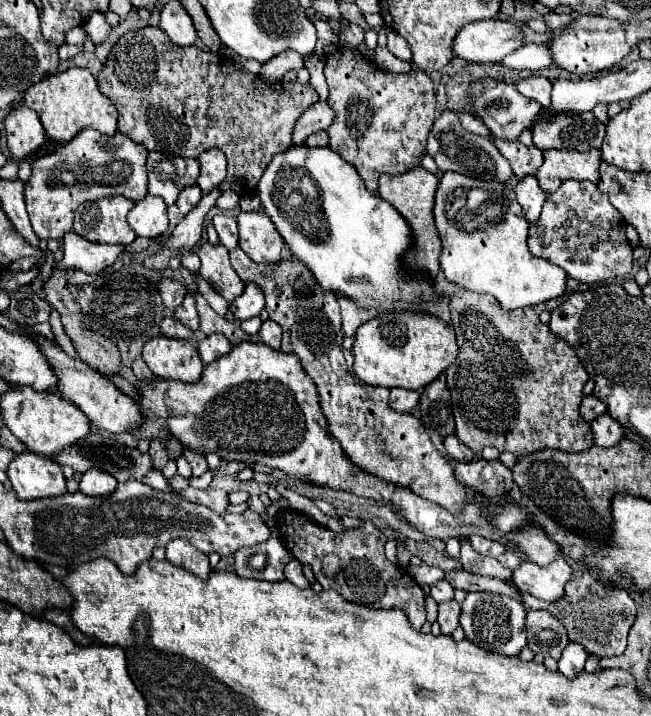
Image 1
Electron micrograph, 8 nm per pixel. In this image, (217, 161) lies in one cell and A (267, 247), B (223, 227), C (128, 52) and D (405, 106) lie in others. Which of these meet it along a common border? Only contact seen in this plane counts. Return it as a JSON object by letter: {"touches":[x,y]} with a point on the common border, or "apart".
{"A":"apart","B":"apart","C":{"touches":[225,157]},"D":"apart"}

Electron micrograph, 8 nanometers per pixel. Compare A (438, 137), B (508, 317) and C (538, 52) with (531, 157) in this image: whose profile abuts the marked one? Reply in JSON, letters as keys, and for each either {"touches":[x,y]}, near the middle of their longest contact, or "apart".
{"A":{"touches":[503,156]},"B":"apart","C":"apart"}

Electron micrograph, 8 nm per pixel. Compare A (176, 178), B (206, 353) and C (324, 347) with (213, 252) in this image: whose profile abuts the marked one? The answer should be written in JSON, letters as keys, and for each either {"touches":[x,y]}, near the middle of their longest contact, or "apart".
{"A":"apart","B":"apart","C":{"touches":[235,270]}}

